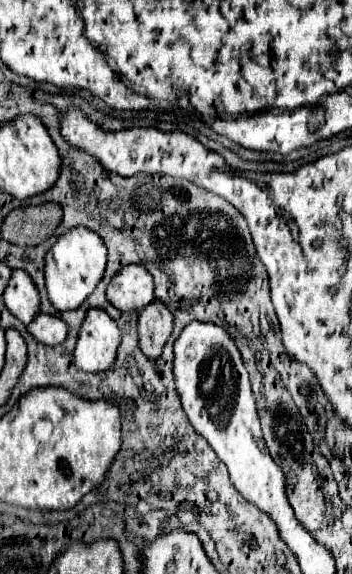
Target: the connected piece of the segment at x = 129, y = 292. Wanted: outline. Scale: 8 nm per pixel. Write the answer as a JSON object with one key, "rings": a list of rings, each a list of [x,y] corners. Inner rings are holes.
{"rings":[[[126,265],[106,289],[106,299],[120,311],[138,311],[154,299],[152,275],[142,265]]]}

